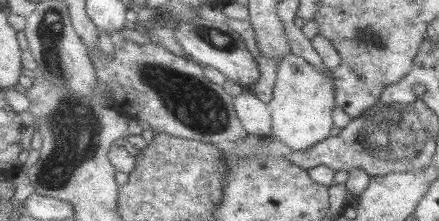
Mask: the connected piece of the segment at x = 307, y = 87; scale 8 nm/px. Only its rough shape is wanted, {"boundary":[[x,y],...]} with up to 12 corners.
{"boundary":[[296,53],[279,70],[274,133],[310,150],[336,128],[337,79]]}

